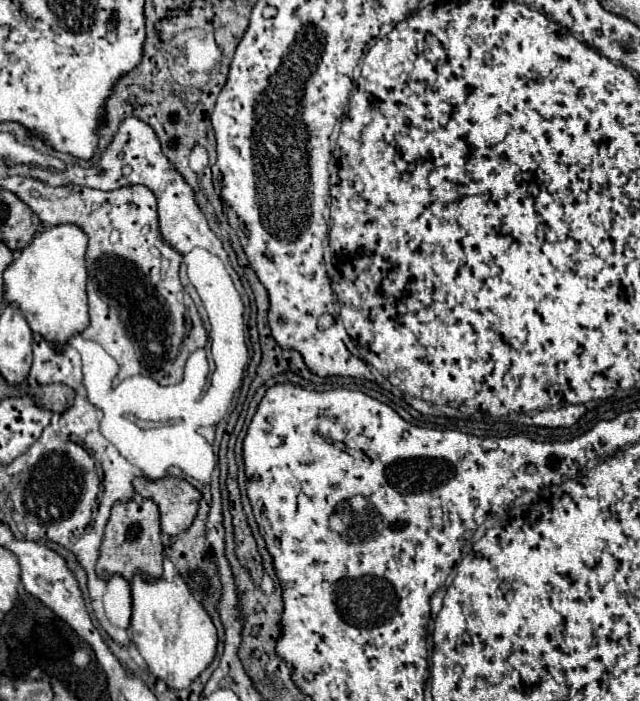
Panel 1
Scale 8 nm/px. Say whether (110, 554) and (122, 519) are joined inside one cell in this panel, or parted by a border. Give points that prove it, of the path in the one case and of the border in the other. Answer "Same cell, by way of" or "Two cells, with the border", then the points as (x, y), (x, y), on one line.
Same cell, by way of (118, 534)

